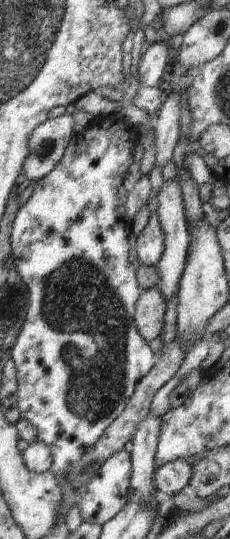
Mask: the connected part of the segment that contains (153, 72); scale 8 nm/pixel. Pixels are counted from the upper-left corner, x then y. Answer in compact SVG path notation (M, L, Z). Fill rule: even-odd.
M151 41L139 63L140 87L162 87L164 70L174 54L170 45L170 42Z

